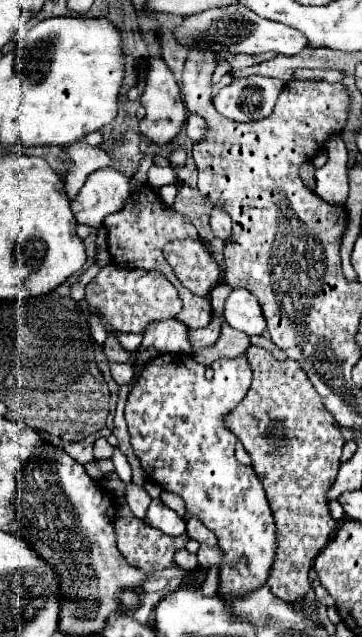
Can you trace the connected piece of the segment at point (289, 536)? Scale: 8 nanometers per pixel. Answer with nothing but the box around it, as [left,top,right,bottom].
[228,347,344,603]

